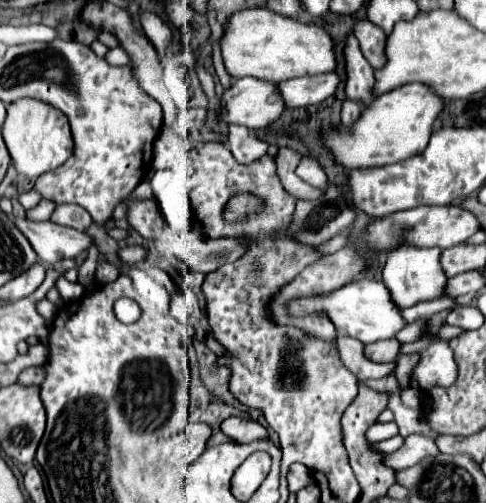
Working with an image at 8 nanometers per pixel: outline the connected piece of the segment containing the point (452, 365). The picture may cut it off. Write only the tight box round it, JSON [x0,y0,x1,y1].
[414,341,458,391]

